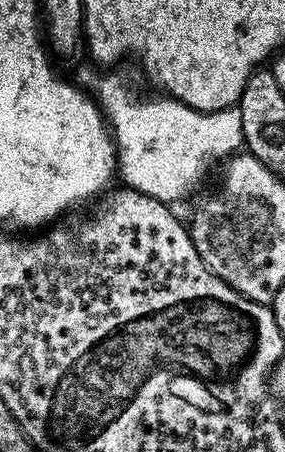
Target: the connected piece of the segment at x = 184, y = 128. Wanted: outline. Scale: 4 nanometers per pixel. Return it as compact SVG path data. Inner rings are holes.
M106 75L102 79L102 84L98 88L92 91L92 94L102 109L103 115L106 116L106 122L112 130L114 136L114 142L116 144L116 150L118 152L118 171L120 177L126 181L125 186L131 191L139 191L144 193L148 197L156 197L161 203L168 203L171 205L177 204L177 199L182 199L194 186L198 183L198 178L206 171L206 166L209 165L213 159L219 159L219 161L225 160L227 157L235 154L243 146L244 140L242 138L242 122L240 121L240 113L237 106L229 107L223 111L197 111L192 109L188 105L184 105L179 99L171 99L169 97L157 97L158 99L141 99L136 92L130 88L130 83L122 75Z

